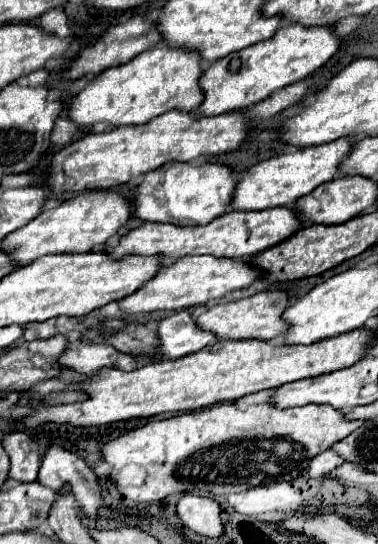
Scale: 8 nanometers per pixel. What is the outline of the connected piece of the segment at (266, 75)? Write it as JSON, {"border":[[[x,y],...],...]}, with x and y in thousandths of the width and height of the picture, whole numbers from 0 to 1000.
{"border":[[[746,44],[720,70],[667,81],[635,96],[614,96],[534,132],[524,158],[540,173],[540,184],[513,210],[577,213],[593,206],[651,202],[656,195],[714,176],[725,165],[783,154],[836,132],[868,114],[894,85],[899,74],[878,51],[799,51],[794,44]]]}

